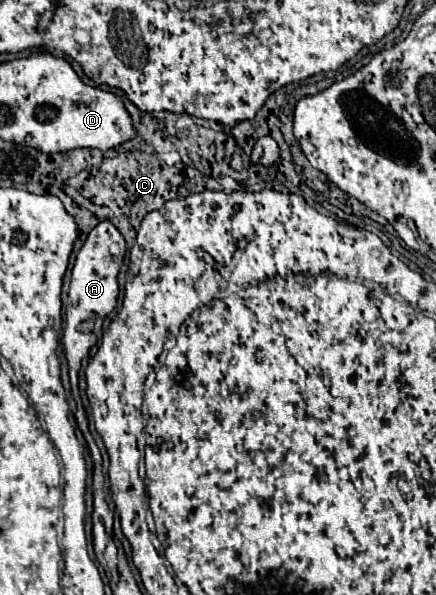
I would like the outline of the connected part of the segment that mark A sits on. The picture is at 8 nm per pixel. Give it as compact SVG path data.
M109 220L99 222L91 230L81 252L77 254L73 274L71 274L71 286L69 286L71 308L67 308L65 330L63 330L63 350L69 362L69 379L73 398L79 398L77 378L79 378L81 362L89 354L97 338L102 336L104 319L113 312L117 304L117 294L119 294L117 274L119 274L119 268L123 266L123 258L125 258L125 240Z

